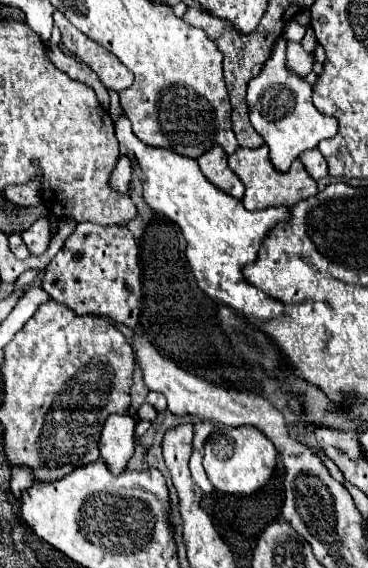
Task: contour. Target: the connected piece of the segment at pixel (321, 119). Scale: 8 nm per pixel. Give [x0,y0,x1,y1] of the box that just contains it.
[248,37,338,171]

